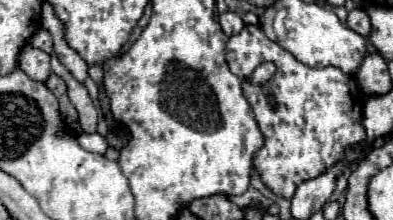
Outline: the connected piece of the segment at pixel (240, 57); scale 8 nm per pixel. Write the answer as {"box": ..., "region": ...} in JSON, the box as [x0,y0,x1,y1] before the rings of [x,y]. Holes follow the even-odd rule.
{"box":[226,26,366,198],"region":[[[246,26],[240,34],[232,36],[226,44],[226,62],[230,70],[242,80],[242,90],[246,100],[250,102],[254,116],[258,120],[258,126],[264,134],[264,146],[254,154],[254,168],[258,170],[260,178],[264,184],[278,196],[292,198],[296,186],[302,180],[310,180],[318,174],[322,174],[330,164],[338,162],[342,158],[342,152],[346,146],[358,144],[366,138],[364,128],[362,128],[362,108],[364,108],[364,96],[360,88],[356,86],[354,76],[344,74],[340,68],[328,66],[328,68],[310,68],[302,62],[298,62],[288,50],[272,42],[270,38],[264,36],[264,30],[260,26]],[[262,62],[274,62],[276,64],[276,74],[264,84],[264,86],[254,86],[248,84],[246,78],[254,72],[254,68]],[[268,94],[272,94],[276,100],[274,104],[268,102]]]}

